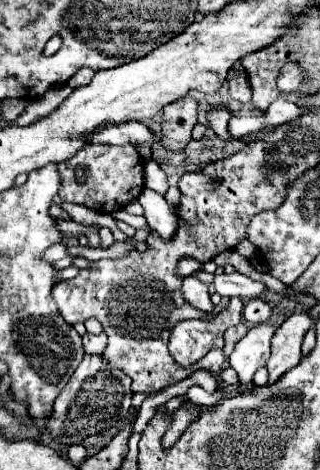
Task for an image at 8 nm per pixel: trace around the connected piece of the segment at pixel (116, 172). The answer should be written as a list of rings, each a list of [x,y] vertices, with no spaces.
[[[87,144],[69,162],[59,164],[59,176],[61,176],[59,196],[63,202],[85,204],[87,208],[93,208],[97,212],[113,214],[125,208],[129,202],[133,202],[145,188],[143,170],[139,170],[139,164],[143,162],[139,158],[137,148]]]

